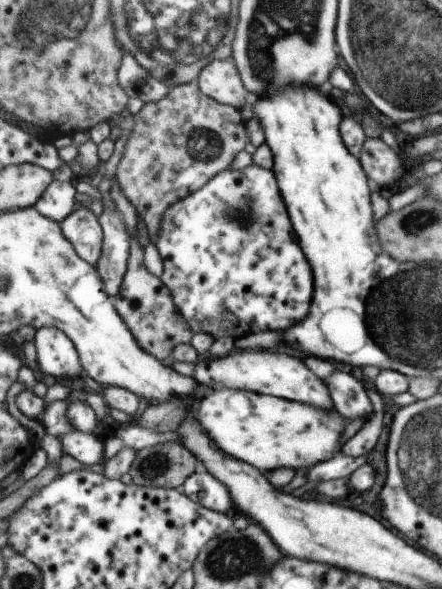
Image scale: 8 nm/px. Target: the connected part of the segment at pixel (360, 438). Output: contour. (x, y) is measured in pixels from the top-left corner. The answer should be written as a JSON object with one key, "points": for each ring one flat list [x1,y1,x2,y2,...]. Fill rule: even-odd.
{"points":[[359,371,354,372,356,377,364,383,365,393,368,395,368,400,373,408,373,415,368,422,360,427,360,430,346,443,341,445,341,453,346,455,365,455,373,449,380,433,382,433,382,416,383,404,380,395,372,389,372,385,366,382,360,375]]}

